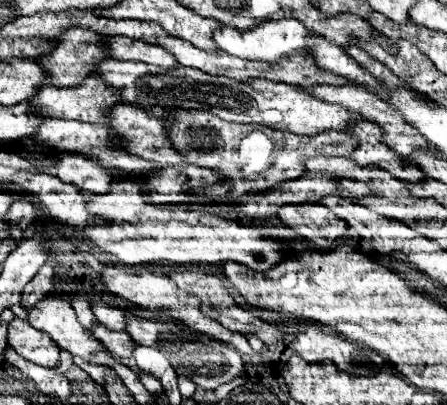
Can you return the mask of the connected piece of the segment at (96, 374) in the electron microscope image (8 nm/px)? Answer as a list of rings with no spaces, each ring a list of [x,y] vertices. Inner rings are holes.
[[[75,360],[75,364],[79,366],[79,368],[83,368],[95,382],[99,382],[101,386],[107,386],[107,380],[103,378],[103,374],[105,372],[113,372],[109,366],[99,366],[99,364],[81,364],[81,360]]]

